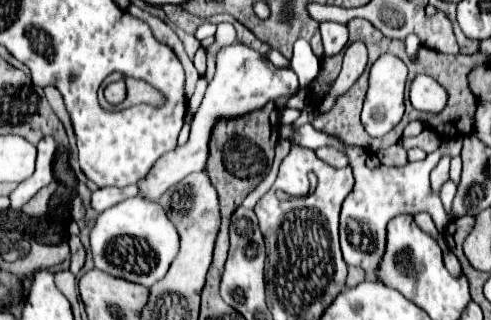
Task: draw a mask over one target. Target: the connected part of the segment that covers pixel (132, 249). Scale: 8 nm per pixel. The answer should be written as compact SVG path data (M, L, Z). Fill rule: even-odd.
M136 195L98 215L90 231L90 245L98 269L112 273L114 277L152 287L168 273L172 261L176 259L180 251L180 235L158 201Z

